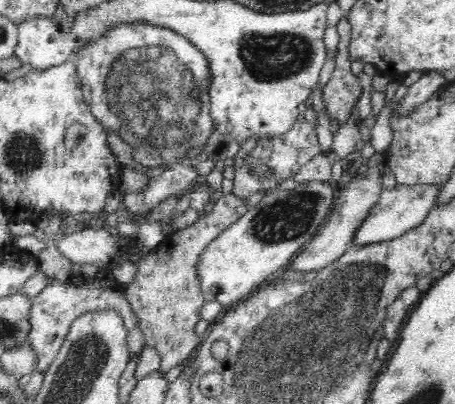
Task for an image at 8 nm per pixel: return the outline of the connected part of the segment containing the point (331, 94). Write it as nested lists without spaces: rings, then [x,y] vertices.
[[[342,17],[335,26],[339,35],[334,56],[336,67],[324,85],[322,109],[326,109],[326,115],[330,117],[329,123],[333,121],[342,127],[352,117],[352,109],[358,107],[358,99],[363,90],[359,77],[352,73],[349,47],[352,26],[346,17]]]

